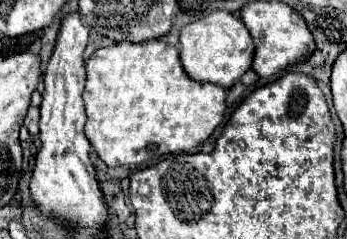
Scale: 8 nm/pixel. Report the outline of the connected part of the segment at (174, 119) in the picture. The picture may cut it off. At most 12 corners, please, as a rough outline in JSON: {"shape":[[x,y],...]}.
{"shape":[[116,43],[86,61],[86,137],[108,167],[192,151],[226,89],[178,47]]}

